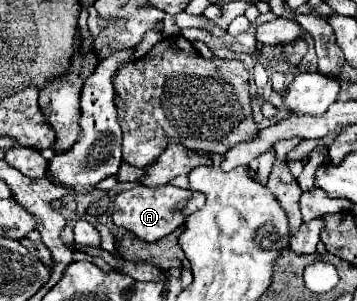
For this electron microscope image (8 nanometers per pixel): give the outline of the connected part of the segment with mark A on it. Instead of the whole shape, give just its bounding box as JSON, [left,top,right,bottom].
[113,184,203,242]

